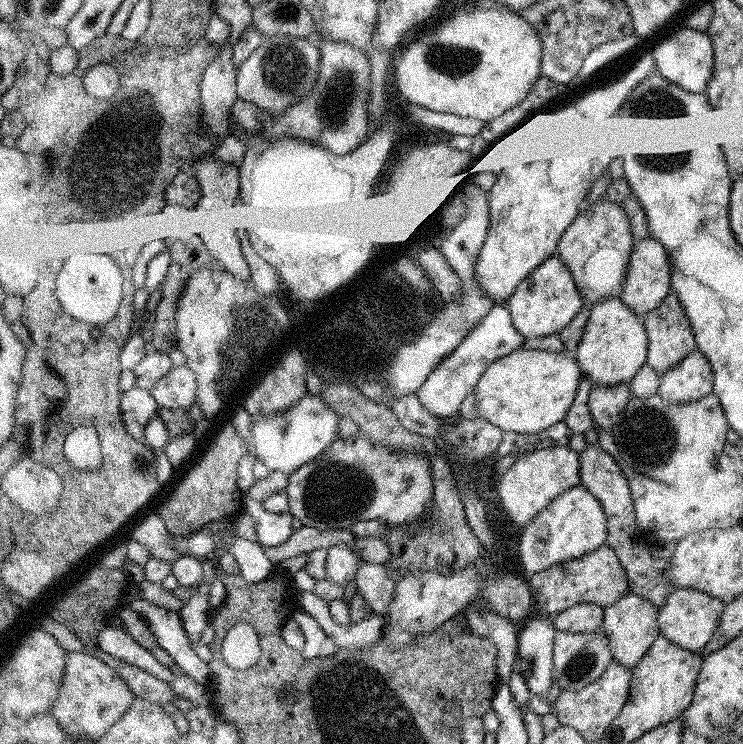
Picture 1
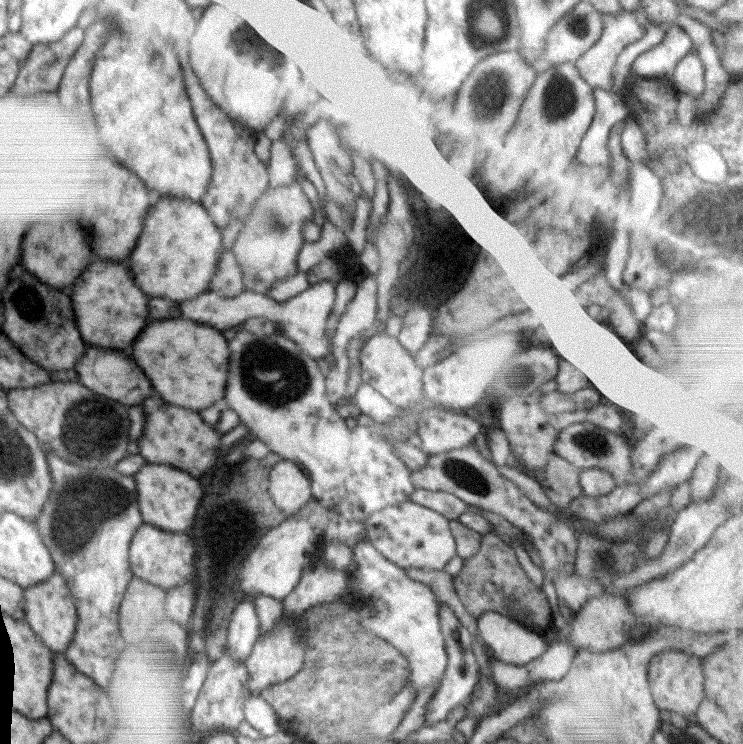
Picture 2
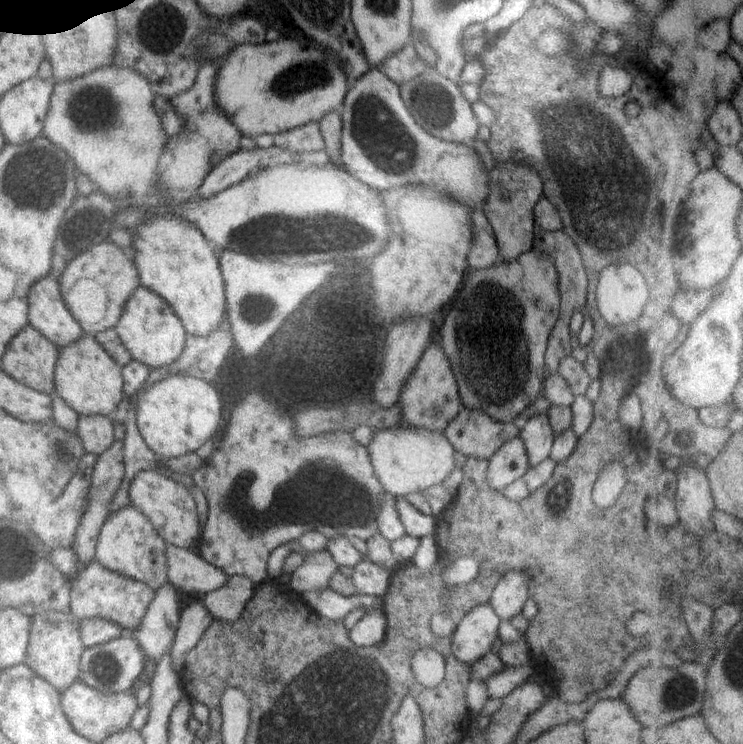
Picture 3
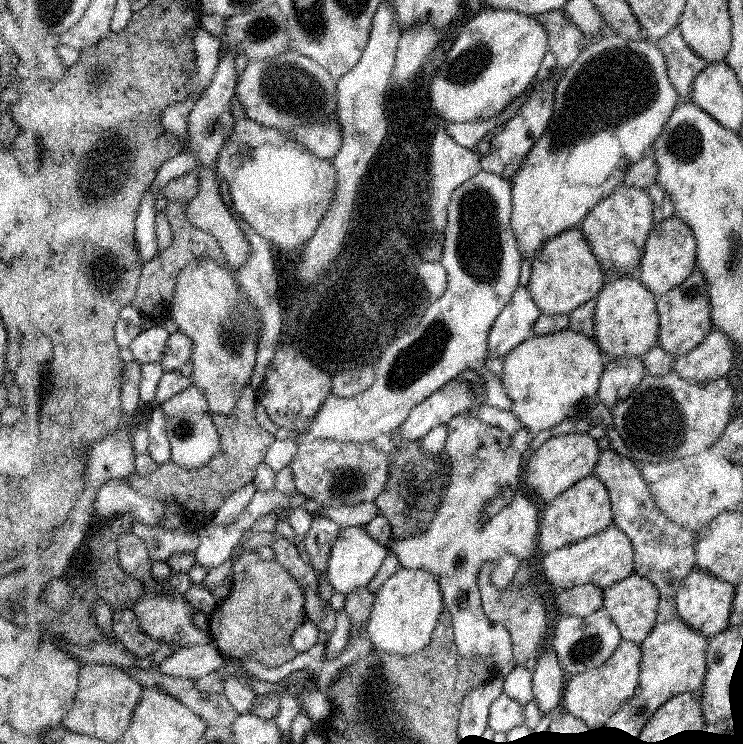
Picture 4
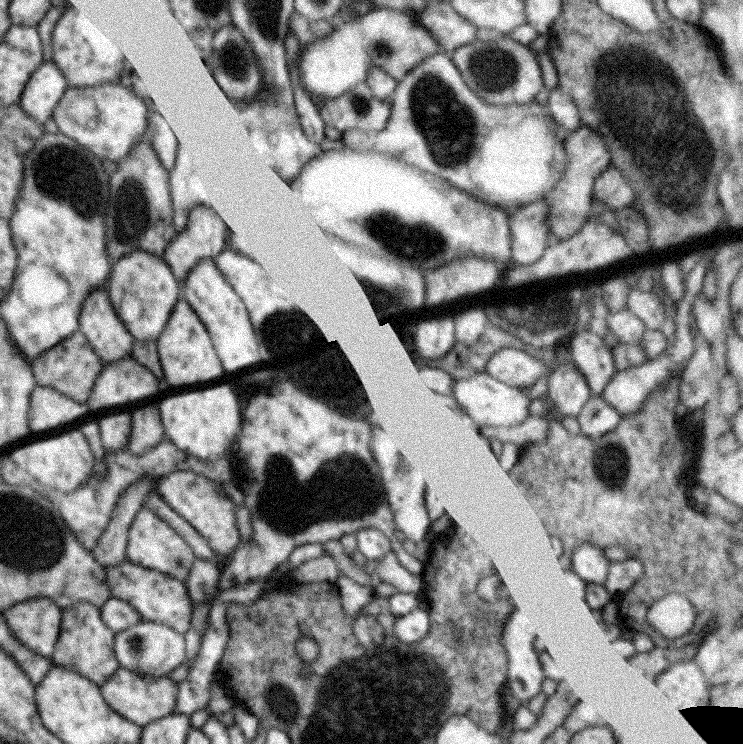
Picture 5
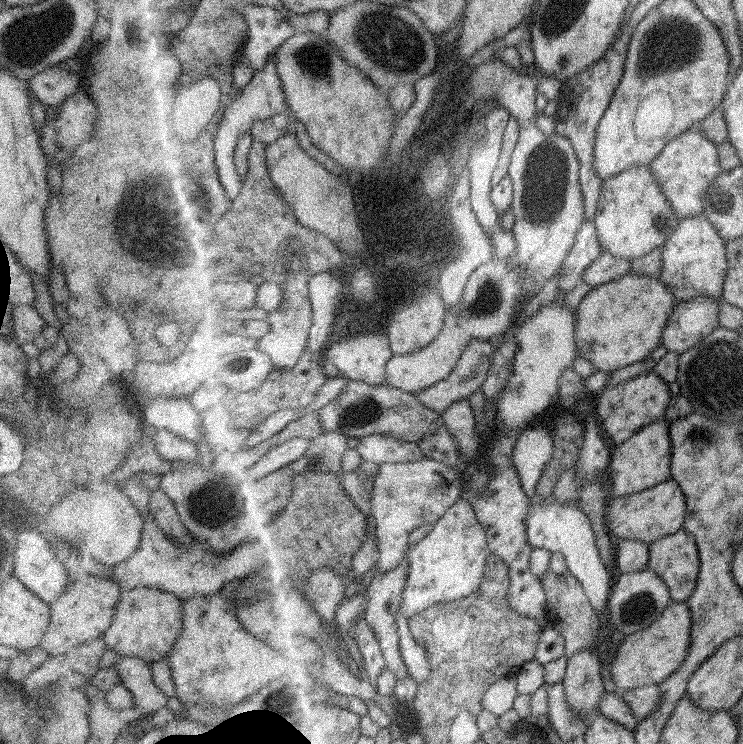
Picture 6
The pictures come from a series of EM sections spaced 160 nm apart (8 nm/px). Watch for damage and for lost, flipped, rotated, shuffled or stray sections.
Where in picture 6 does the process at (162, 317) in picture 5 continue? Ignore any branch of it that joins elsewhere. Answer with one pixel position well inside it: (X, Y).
(687, 169)

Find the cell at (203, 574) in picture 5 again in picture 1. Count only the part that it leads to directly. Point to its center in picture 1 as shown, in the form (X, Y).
(538, 637)

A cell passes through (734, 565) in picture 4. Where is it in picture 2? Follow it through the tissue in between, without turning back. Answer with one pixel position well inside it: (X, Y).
(19, 556)

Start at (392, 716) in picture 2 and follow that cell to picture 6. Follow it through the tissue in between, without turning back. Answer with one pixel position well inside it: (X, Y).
(415, 658)

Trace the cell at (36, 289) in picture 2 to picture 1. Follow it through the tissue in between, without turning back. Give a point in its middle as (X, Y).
(671, 336)

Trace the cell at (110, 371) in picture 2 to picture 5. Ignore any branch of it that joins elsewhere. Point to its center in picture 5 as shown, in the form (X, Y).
(113, 424)

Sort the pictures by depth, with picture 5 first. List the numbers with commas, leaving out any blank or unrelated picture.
5, 3, 1, 4, 6, 2

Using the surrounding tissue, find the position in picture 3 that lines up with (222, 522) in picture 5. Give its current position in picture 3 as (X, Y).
(193, 530)

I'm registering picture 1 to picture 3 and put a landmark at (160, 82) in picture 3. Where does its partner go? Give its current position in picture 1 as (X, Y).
(573, 61)

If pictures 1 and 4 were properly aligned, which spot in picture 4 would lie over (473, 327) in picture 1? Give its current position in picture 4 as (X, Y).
(484, 319)

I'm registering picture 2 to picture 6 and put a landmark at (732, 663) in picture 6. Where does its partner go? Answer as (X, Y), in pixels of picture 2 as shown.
(89, 714)

